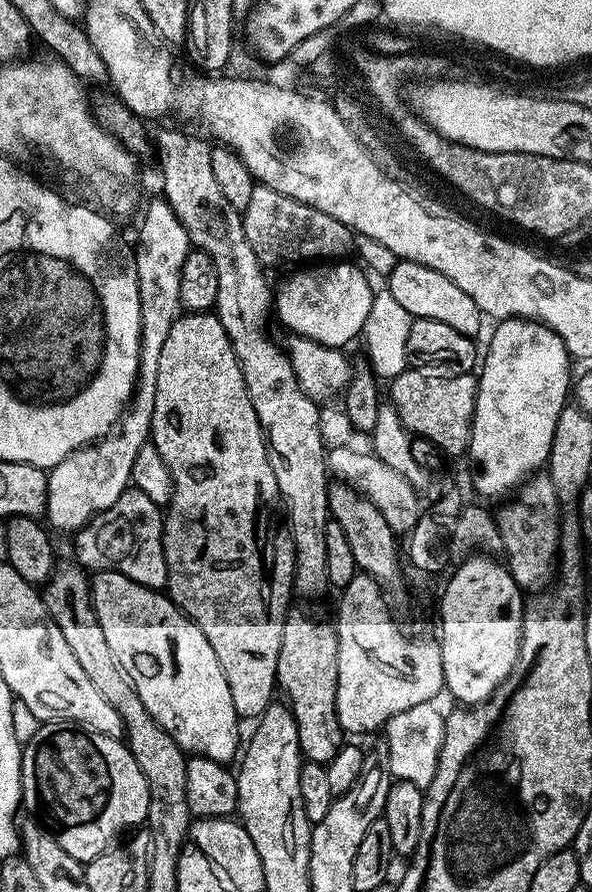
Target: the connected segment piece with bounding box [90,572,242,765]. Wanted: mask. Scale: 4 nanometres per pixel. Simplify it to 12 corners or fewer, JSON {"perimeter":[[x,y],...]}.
{"perimeter":[[126,574],[90,583],[150,718],[231,765],[242,721],[206,634]]}

